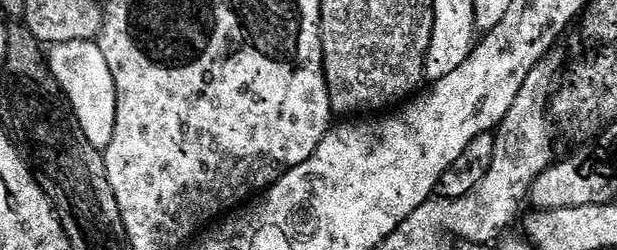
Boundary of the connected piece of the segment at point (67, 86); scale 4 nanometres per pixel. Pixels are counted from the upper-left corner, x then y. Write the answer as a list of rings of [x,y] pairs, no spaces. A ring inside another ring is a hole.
[[[62,39],[45,50],[47,69],[61,94],[66,98],[70,111],[82,135],[98,150],[107,148],[113,141],[116,125],[116,84],[108,62],[98,44],[92,39]]]

